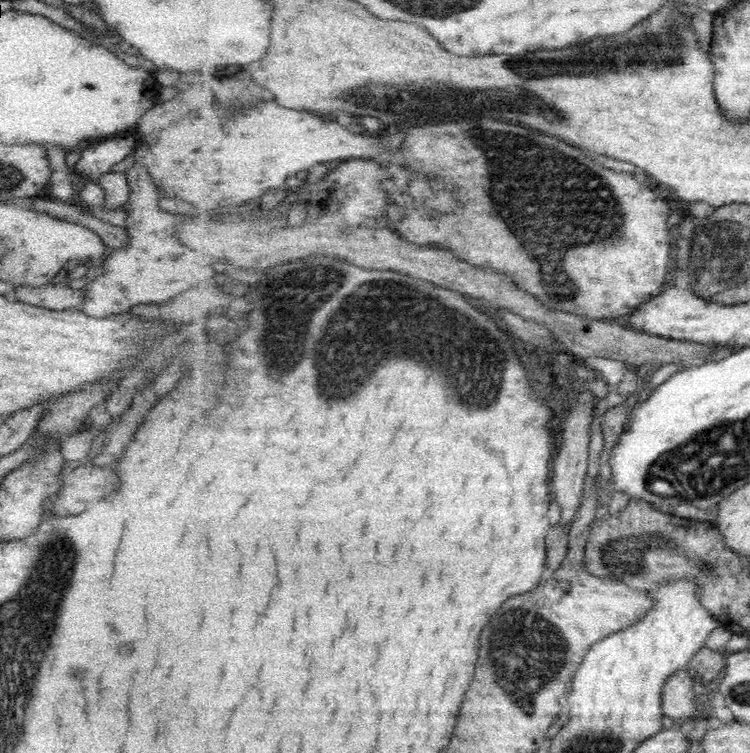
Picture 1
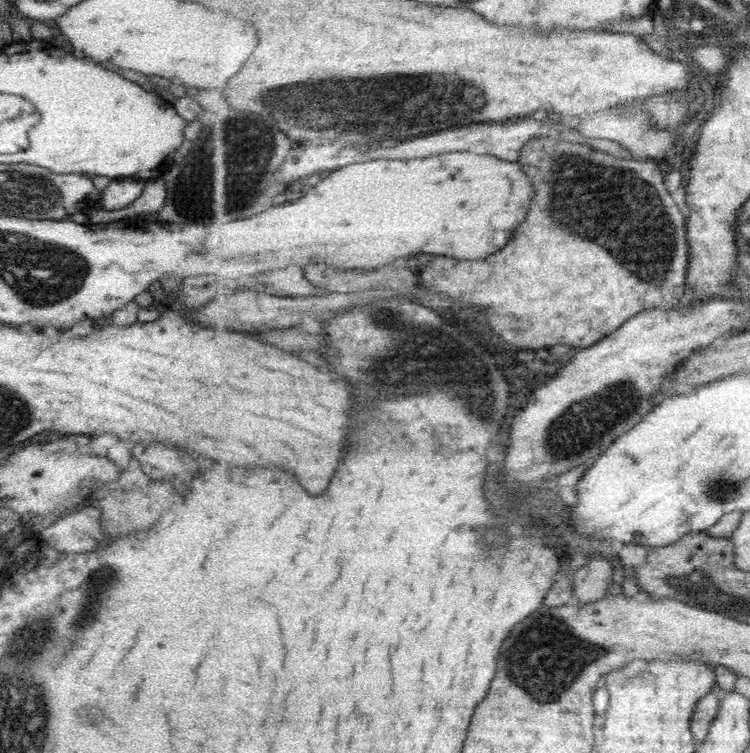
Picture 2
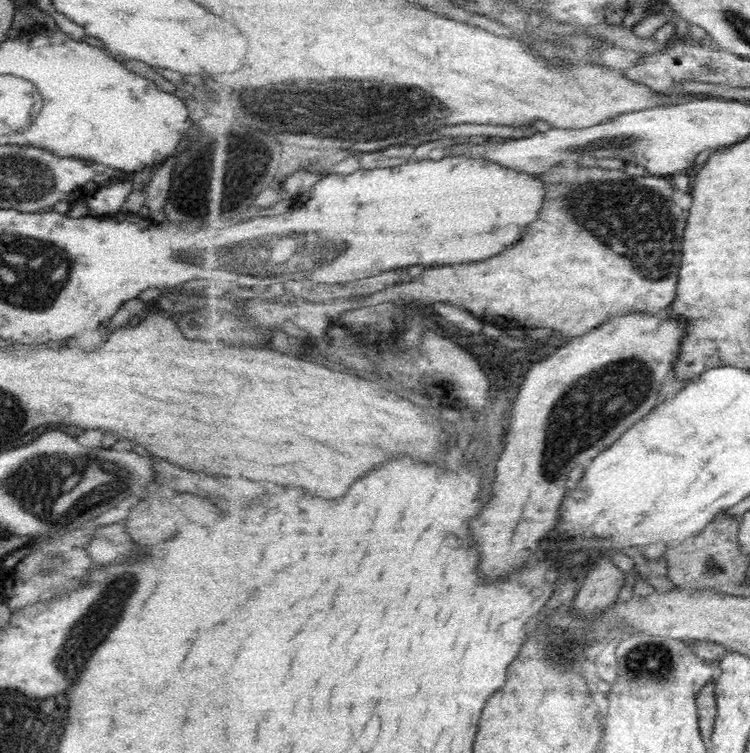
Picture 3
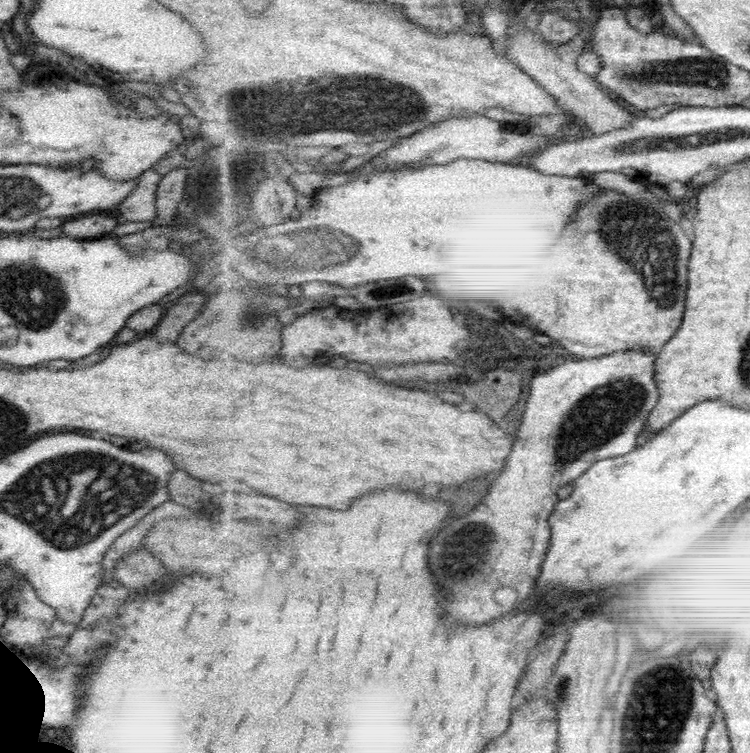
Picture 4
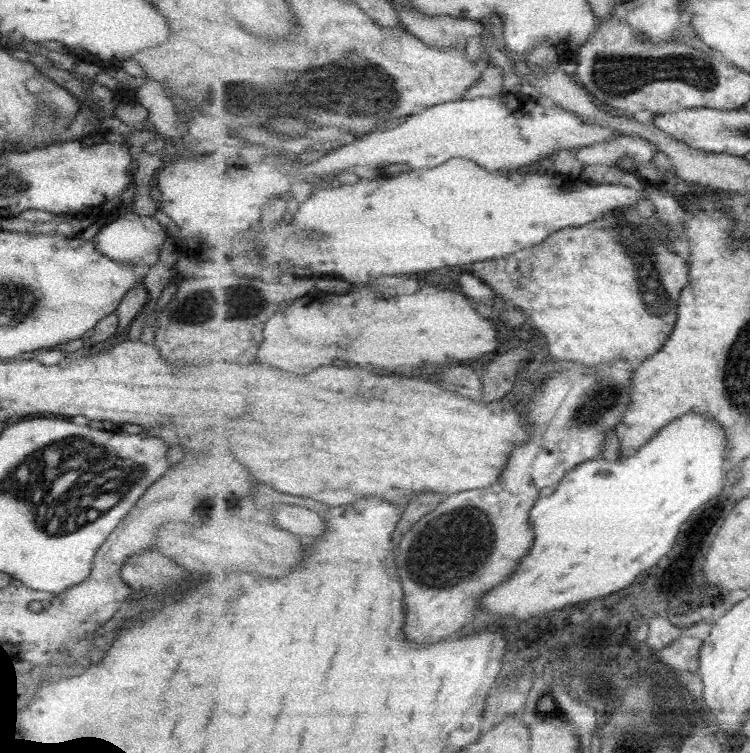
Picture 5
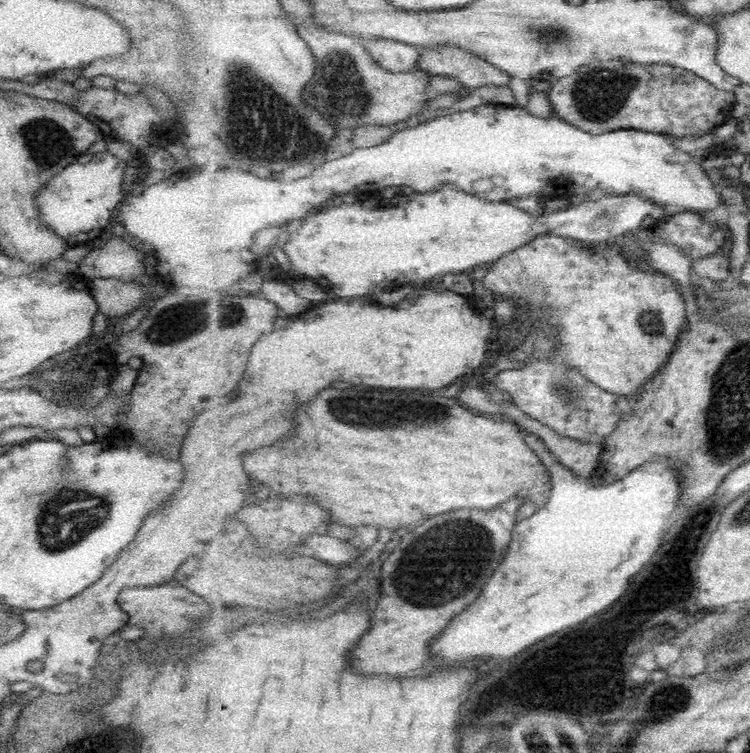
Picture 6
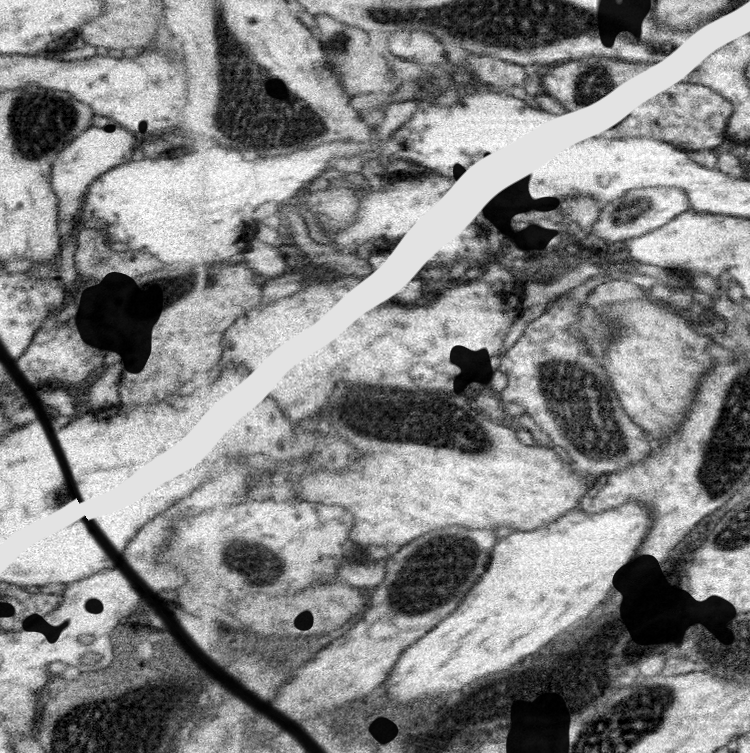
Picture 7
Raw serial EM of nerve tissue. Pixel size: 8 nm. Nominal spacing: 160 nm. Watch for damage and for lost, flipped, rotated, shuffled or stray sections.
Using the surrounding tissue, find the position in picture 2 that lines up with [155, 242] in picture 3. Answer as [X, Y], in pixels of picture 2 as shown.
[164, 244]

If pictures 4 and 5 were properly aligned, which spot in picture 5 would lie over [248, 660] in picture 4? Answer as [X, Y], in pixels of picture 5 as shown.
[236, 651]

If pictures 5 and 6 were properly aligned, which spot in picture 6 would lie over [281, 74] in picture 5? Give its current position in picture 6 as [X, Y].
[270, 90]

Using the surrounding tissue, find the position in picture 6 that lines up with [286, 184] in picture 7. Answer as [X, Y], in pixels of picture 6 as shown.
[293, 210]

